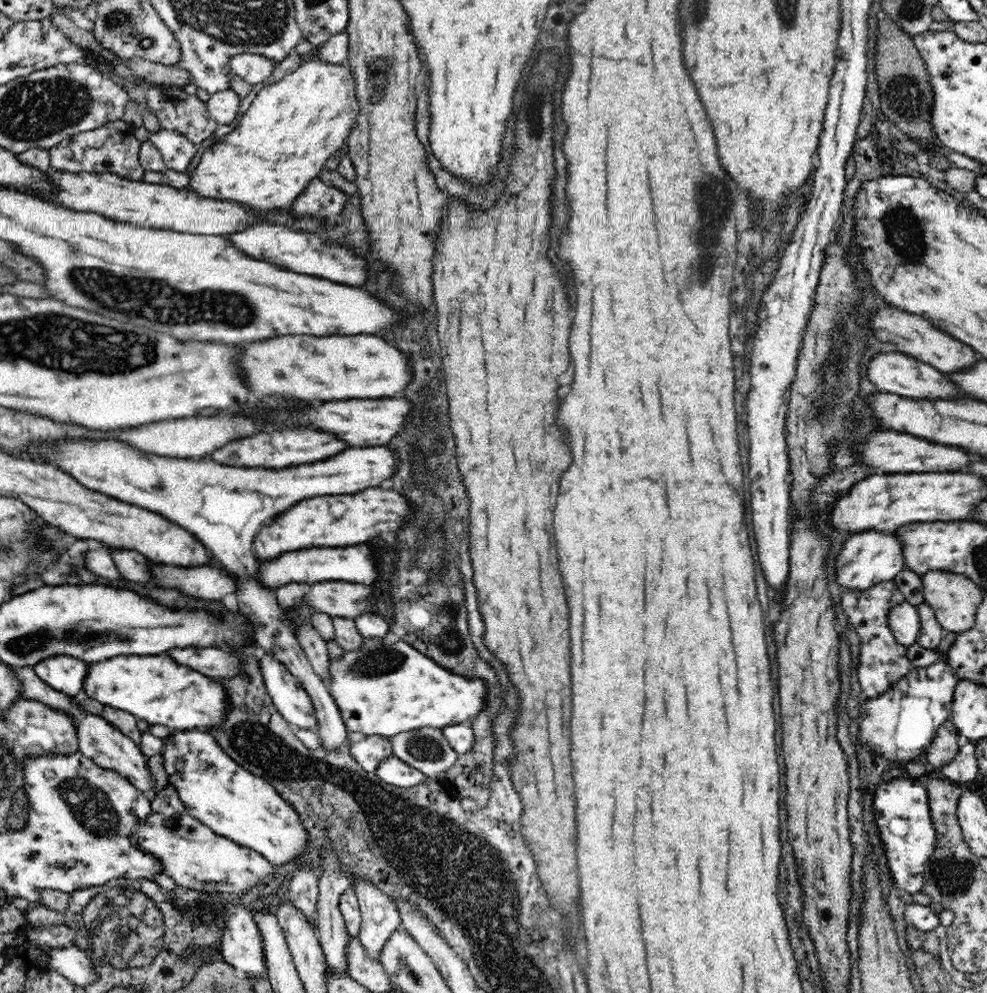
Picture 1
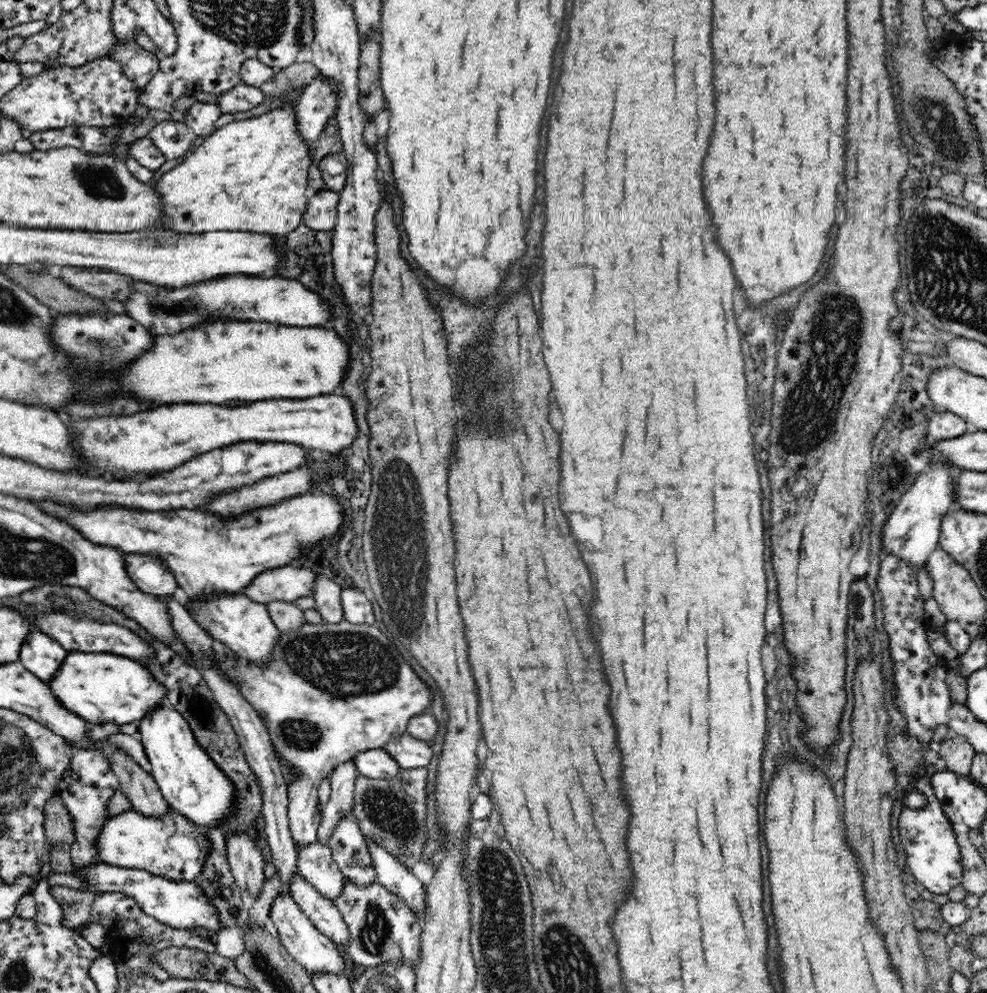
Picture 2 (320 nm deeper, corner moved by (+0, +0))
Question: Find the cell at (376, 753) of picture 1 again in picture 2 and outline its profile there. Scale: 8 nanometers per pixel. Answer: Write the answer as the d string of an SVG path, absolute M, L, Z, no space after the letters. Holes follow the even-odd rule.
M352 759L332 771L330 800L319 814L318 843L326 845L339 823L349 814L350 808L354 807L358 776L360 772Z

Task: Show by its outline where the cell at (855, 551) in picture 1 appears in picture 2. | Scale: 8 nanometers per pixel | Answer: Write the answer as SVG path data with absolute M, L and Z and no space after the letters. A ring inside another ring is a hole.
M930 463L917 474L914 484L900 498L896 508L888 516L884 526L884 548L894 554L899 562L904 562L913 570L920 572L925 568L928 557L938 548L942 516L952 510L953 486L951 478L959 473L945 464Z

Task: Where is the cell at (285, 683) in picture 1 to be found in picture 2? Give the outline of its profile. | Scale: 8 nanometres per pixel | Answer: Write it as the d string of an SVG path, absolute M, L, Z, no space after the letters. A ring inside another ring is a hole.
M242 592L232 595L212 594L210 600L202 600L198 608L195 608L196 605L188 602L185 607L193 619L216 641L229 645L238 657L259 668L268 668L272 664L273 652L280 636L278 627L273 623L264 604L250 600Z

